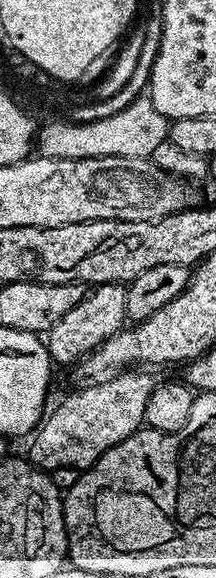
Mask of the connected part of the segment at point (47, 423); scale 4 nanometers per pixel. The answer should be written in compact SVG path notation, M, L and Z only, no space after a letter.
M129 369L113 379L92 381L70 392L37 426L26 452L28 462L49 473L59 467L87 469L111 447L141 430L146 401L150 401L150 393L158 386L157 380L152 380L144 371L147 370Z

